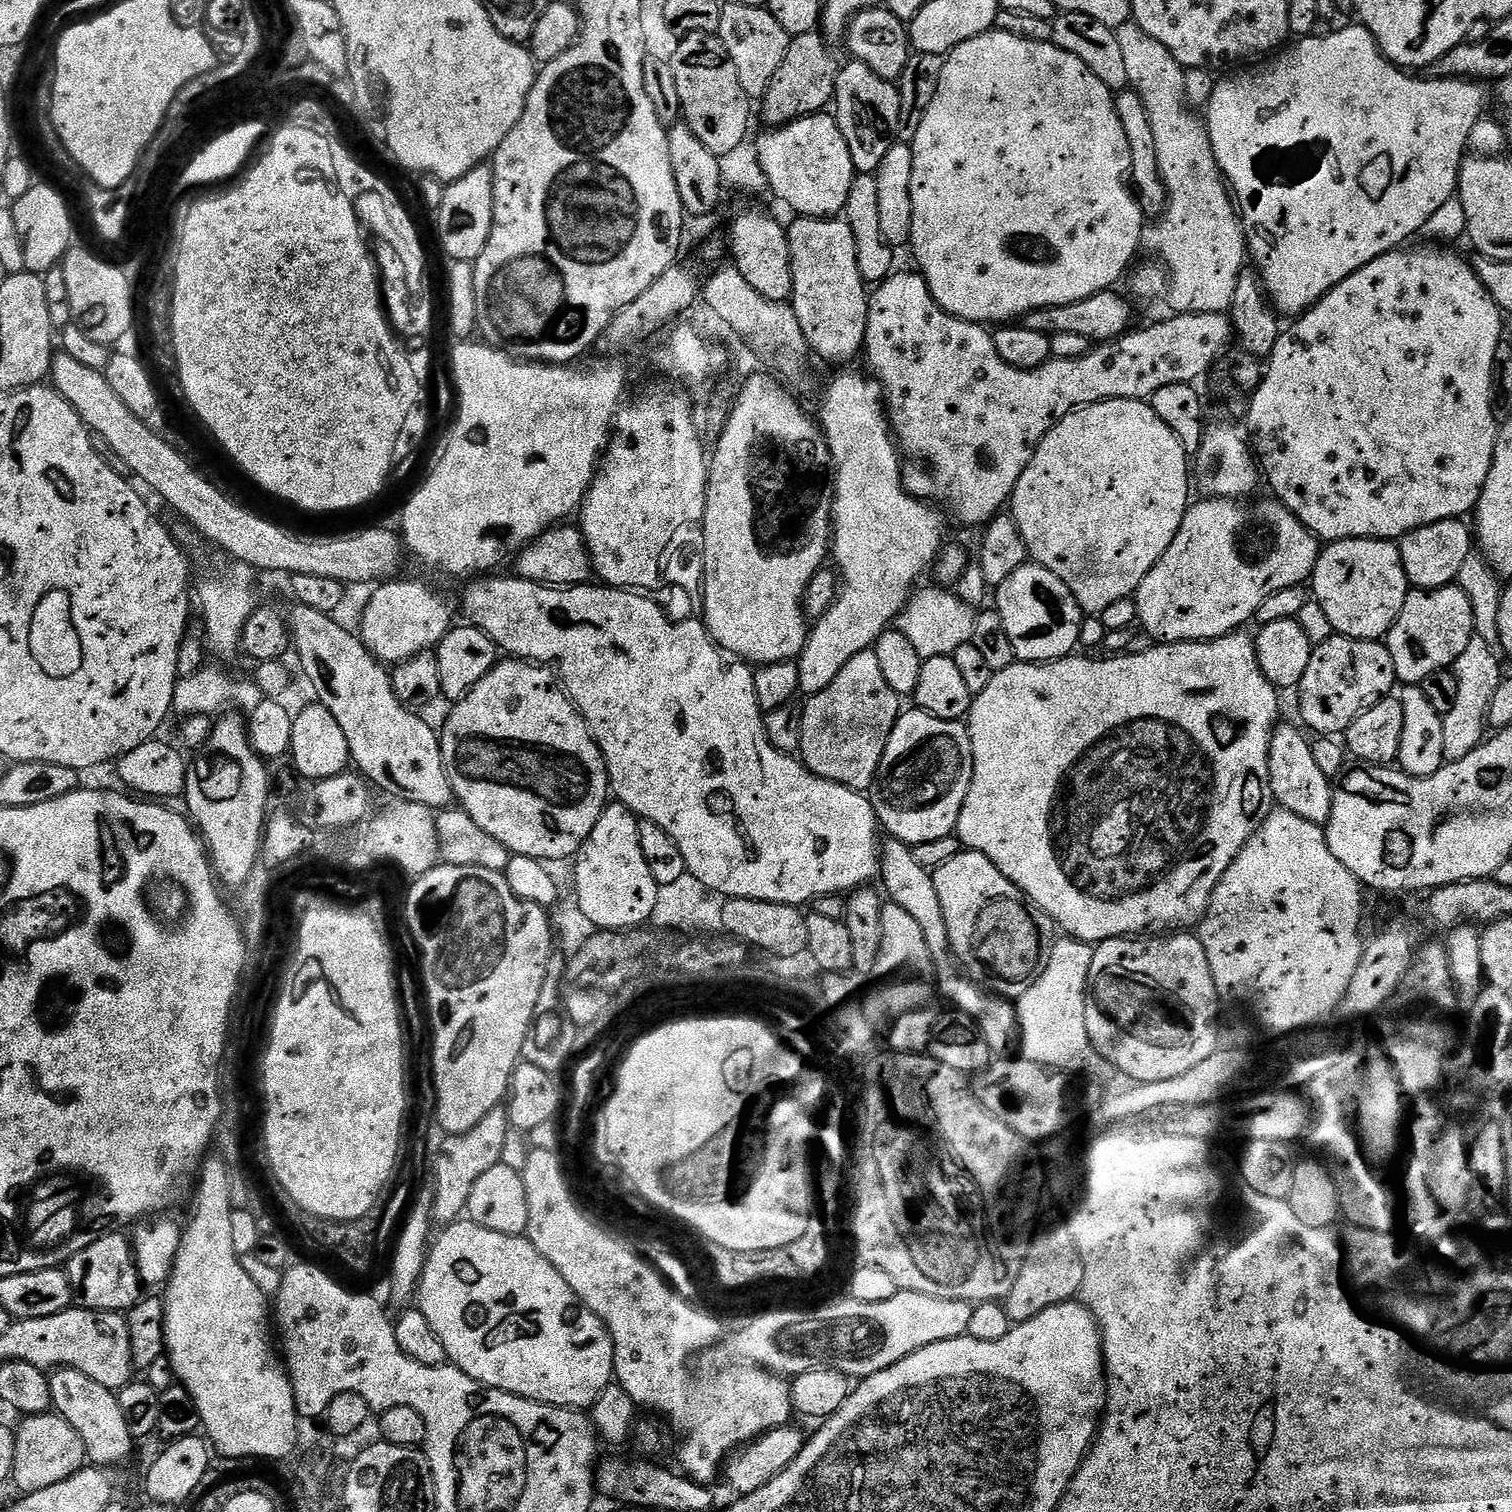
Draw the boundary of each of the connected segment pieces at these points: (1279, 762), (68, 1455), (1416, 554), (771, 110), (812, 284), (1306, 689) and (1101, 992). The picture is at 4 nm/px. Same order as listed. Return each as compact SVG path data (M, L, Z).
M1280 723L1273 727L1268 751L1272 799L1279 807L1290 810L1290 814L1298 814L1298 818L1306 818L1306 822L1324 826L1330 818L1334 784L1316 764L1312 740L1304 737L1305 733L1297 728L1292 724Z
M60 1415L25 1416L19 1422L20 1428L15 1429L16 1449L11 1483L17 1484L21 1493L46 1490L85 1467L82 1438L78 1438L74 1426L70 1426L70 1422L63 1420Z
M1463 519L1443 520L1427 524L1421 528L1416 528L1413 532L1408 532L1405 536L1400 537L1398 547L1400 557L1402 558L1402 567L1408 579L1409 585L1413 589L1418 588L1446 588L1455 585L1458 578L1458 570L1462 567L1462 562L1474 551L1474 532L1471 527L1464 525Z
M819 31L810 34L798 34L791 37L786 50L786 58L782 58L782 66L774 78L770 78L770 86L759 101L758 116L768 123L769 129L781 128L804 116L814 116L825 111L824 108L833 103L836 95L836 74L838 63L832 57L829 41Z
M802 216L796 219L793 219L793 224L790 223L787 225L786 231L788 234L788 245L790 246L790 262L792 263L792 298L791 305L794 310L794 314L798 318L798 326L802 326L802 334L806 334L806 342L808 343L811 355L813 357L816 356L820 360L825 360L828 364L840 364L836 366L844 366L847 360L852 360L855 356L859 357L861 353L864 351L864 339L866 338L866 322L868 321L868 297L870 295L869 289L866 287L864 279L862 278L862 274L858 274L858 254L854 250L854 234L850 230L850 226L848 225L848 221L843 218L821 218L819 216Z
M1333 634L1326 642L1313 647L1310 666L1306 666L1306 674L1302 674L1302 682L1298 686L1300 716L1305 724L1303 727L1313 728L1320 736L1335 737L1337 734L1343 734L1354 722L1354 718L1358 718L1367 708L1384 699L1397 684L1394 658L1390 658L1387 643L1379 640L1355 640L1349 636Z
M1180 930L1175 934L1152 934L1147 938L1121 938L1118 940L1101 940L1095 945L1092 954L1092 965L1088 975L1088 993L1086 994L1086 1030L1092 1039L1092 1045L1105 1061L1108 1060L1132 1082L1145 1084L1146 1082L1162 1082L1162 1078L1175 1078L1177 1074L1186 1074L1198 1062L1206 1062L1210 1054L1214 1054L1221 1047L1220 1028L1216 1025L1222 1016L1220 995L1214 986L1214 978L1210 970L1210 958L1206 958L1206 950L1202 946L1199 935L1191 931Z

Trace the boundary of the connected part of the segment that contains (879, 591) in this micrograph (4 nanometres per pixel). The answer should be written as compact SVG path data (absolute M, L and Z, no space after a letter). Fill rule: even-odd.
M848 370L837 371L840 373L829 382L818 415L818 427L828 441L834 469L830 560L838 573L840 589L830 610L826 610L824 617L811 625L808 641L798 657L798 682L805 697L826 690L826 686L838 678L838 670L842 670L854 654L869 651L879 636L893 627L900 611L908 605L910 590L917 587L916 579L936 564L946 544L945 517L940 517L931 503L912 496L904 486L900 464L902 453L888 423L880 385L863 371L844 371Z

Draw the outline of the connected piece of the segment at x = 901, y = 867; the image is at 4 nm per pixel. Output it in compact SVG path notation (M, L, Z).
M885 839L880 848L880 874L879 879L884 880L883 891L886 893L887 899L893 904L902 906L902 910L906 910L906 914L914 917L914 922L918 922L918 926L922 929L922 938L926 938L926 950L930 950L930 958L932 959L932 967L936 973L936 982L938 992L941 997L944 996L949 1000L951 1007L958 1012L964 1012L968 1017L980 1027L980 1034L984 1037L984 1041L991 1046L993 1053L1004 1054L1008 1047L1013 1047L1014 1033L1017 1031L1016 1026L1016 1009L1007 999L1001 998L983 988L976 983L975 980L968 979L964 975L959 964L956 963L956 957L952 954L950 946L950 938L946 934L946 920L942 918L942 902L938 902L938 890L934 890L934 878L929 869L922 867L914 858L911 847L904 844L901 840Z

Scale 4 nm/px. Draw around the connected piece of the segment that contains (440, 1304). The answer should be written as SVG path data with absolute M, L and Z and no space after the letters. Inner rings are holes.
M457 1222L449 1224L443 1229L440 1237L431 1241L428 1250L428 1259L424 1262L424 1275L420 1278L418 1289L418 1307L426 1319L430 1322L434 1334L438 1334L438 1342L446 1346L446 1354L449 1361L455 1367L461 1368L467 1376L474 1378L478 1383L485 1384L488 1388L497 1388L503 1392L509 1392L515 1396L521 1396L527 1400L533 1400L539 1404L549 1404L555 1408L570 1408L573 1410L588 1410L596 1403L597 1398L613 1383L614 1346L612 1336L602 1321L587 1308L583 1302L570 1290L566 1278L538 1254L536 1247L524 1236L507 1236L506 1234L494 1234L494 1230L486 1230L471 1222Z

